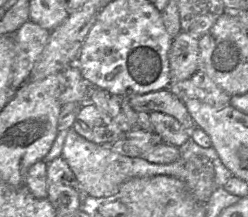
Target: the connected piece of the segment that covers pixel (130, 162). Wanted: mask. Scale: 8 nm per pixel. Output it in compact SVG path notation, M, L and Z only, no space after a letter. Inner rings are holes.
M70 128L65 138L62 154L60 156L67 162L79 184L79 189L83 194L93 196L99 200L116 198L121 185L132 178L166 175L175 177L184 182L184 165L192 156L204 155L211 160L215 172L214 182L216 187L223 187L223 185L232 177L232 173L223 165L214 148L203 148L191 139L179 147L179 159L169 164L153 164L141 157L123 156L113 152L108 145L110 144L99 145L90 142Z

